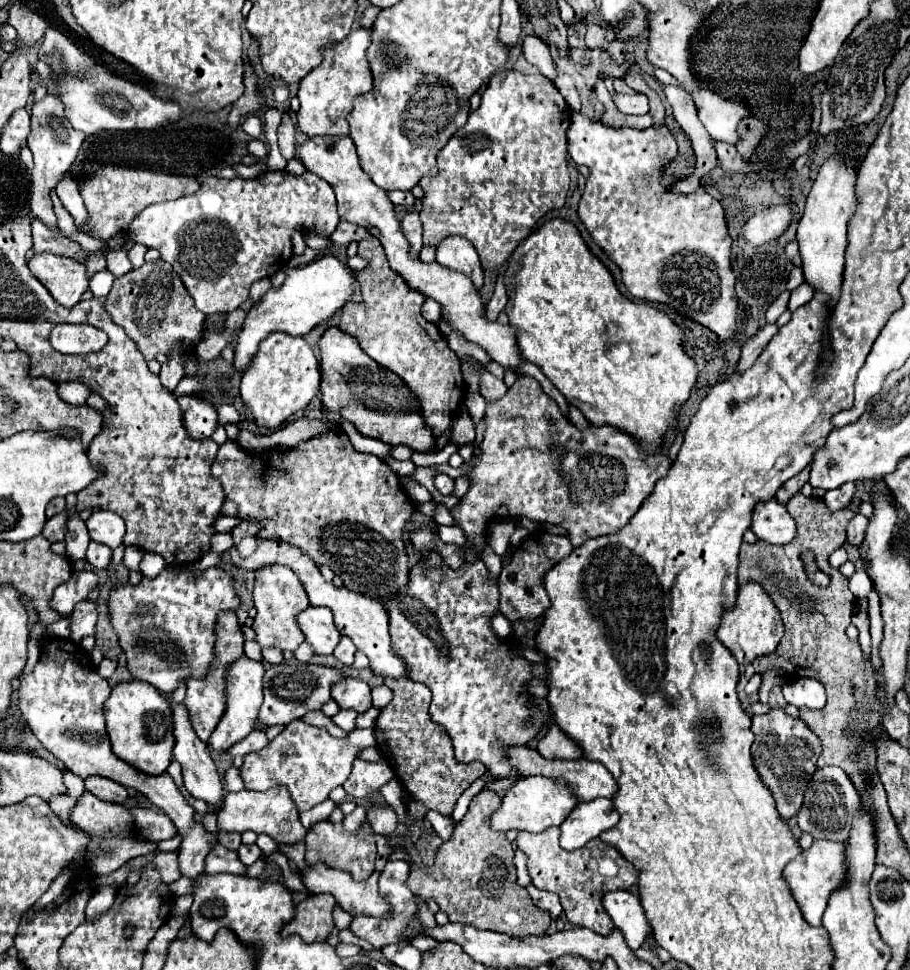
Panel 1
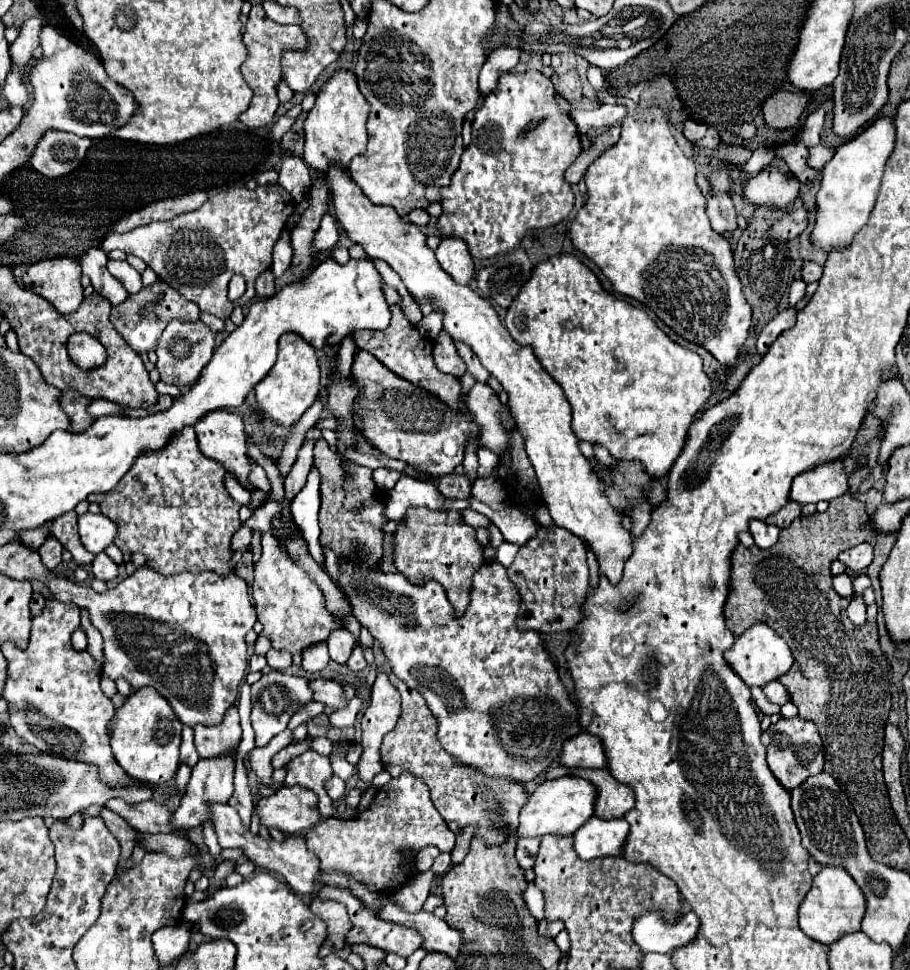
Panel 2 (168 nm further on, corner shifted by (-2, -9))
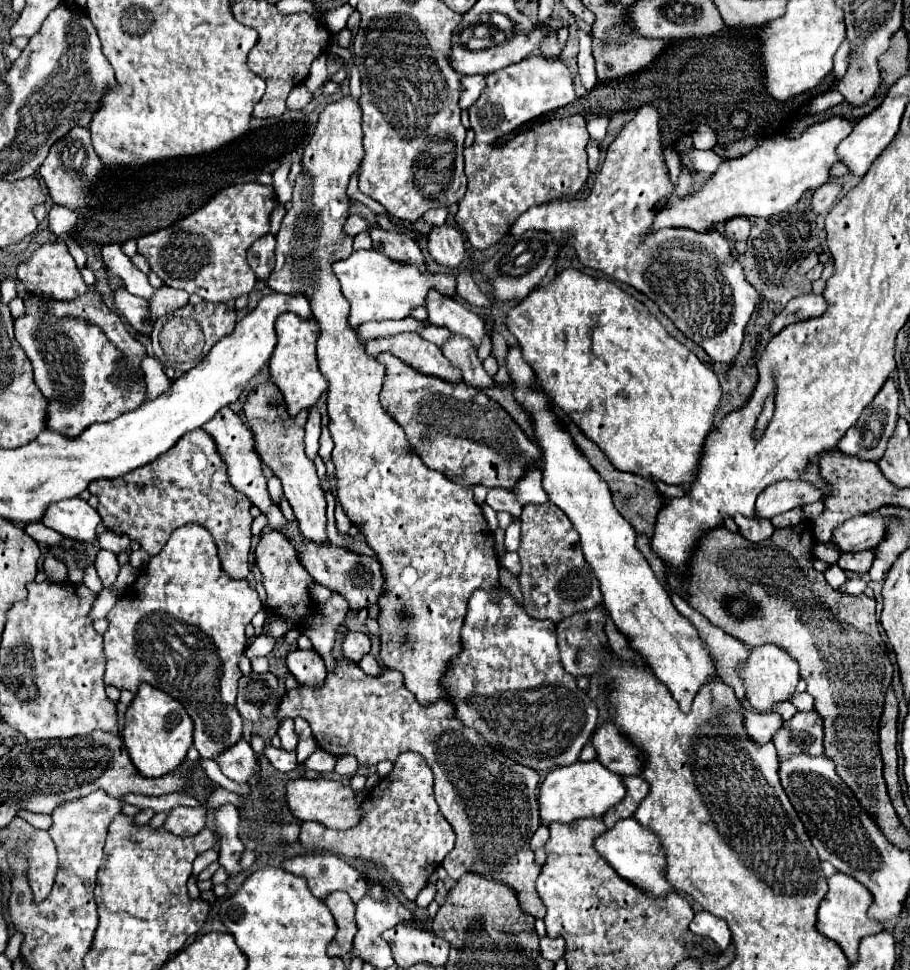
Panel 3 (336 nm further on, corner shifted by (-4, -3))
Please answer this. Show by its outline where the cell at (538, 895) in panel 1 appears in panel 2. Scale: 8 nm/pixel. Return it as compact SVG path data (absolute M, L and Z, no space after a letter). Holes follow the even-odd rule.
M543 919L539 923L539 933L545 935L545 937L555 937L561 929L563 929L563 923L561 921L547 921L547 919Z

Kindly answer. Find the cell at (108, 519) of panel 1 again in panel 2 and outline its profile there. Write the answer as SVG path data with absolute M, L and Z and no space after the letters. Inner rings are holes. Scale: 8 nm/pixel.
M85 513L79 517L79 537L87 551L91 553L103 553L109 545L113 545L115 537L119 533L119 527L105 515L93 515Z

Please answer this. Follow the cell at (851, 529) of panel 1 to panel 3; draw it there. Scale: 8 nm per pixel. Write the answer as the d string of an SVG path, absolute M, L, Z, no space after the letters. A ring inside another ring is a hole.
M873 549L865 551L865 553L841 553L839 559L839 567L845 571L853 571L853 573L867 573L871 569L871 561L873 561Z

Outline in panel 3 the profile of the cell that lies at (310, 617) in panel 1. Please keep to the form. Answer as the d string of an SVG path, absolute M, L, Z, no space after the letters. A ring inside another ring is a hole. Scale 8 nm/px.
M349 633L343 641L343 655L353 663L359 663L363 655L369 653L369 649L371 649L371 639L365 633Z

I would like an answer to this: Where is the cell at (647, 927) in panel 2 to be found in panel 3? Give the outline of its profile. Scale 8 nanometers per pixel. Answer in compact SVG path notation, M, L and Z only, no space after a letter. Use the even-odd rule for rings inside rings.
M699 911L695 913L695 919L691 921L691 927L689 927L695 935L701 935L701 937L709 937L711 941L715 941L715 945L725 951L731 943L731 931L727 927L727 923L707 911Z

